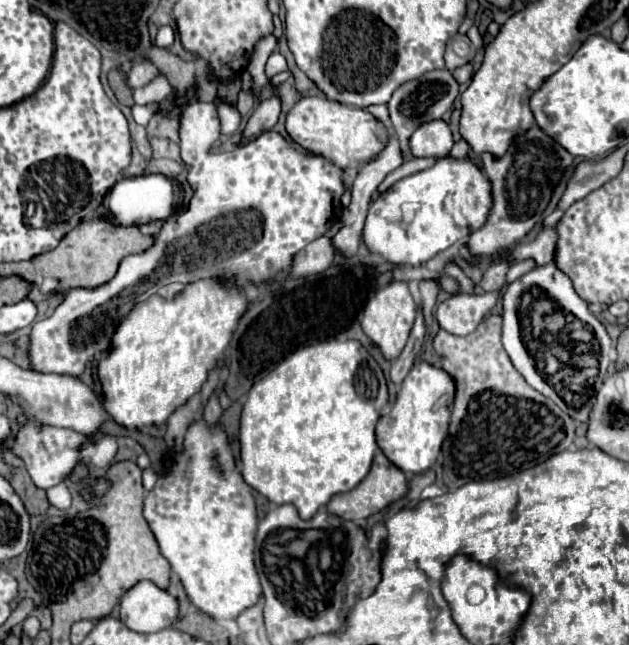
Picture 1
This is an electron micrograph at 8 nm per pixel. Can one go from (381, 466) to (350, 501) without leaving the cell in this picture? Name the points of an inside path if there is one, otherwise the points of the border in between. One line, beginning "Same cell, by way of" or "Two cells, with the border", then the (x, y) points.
Same cell, by way of (371, 485)

